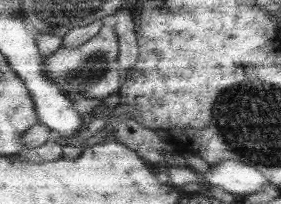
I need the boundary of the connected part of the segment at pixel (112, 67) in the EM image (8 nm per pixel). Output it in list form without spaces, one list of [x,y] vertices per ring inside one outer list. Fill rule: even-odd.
[[[109,16],[97,38],[79,48],[59,48],[57,54],[45,60],[47,78],[57,84],[75,102],[81,98],[105,100],[109,94],[123,88],[125,76],[121,70],[121,40],[117,38],[117,16]]]

